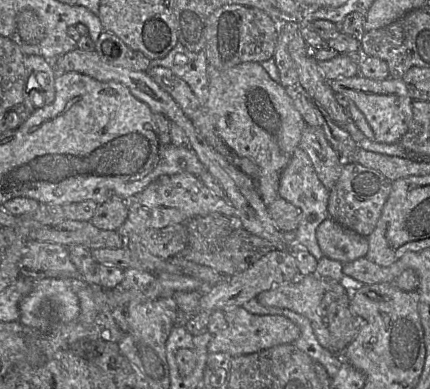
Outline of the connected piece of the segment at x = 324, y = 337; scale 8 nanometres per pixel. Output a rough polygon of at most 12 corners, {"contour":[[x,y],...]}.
{"contour":[[317,274],[256,296],[265,307],[307,318],[319,343],[333,338],[319,314],[326,282]]}

